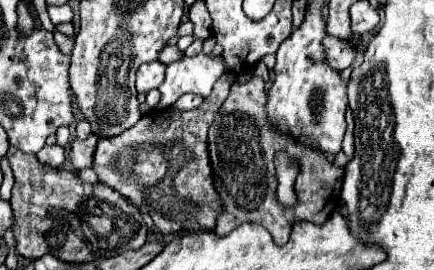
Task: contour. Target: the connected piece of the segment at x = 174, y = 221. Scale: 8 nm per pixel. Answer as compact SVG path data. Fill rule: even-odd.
M234 72L222 74L222 78L218 78L214 84L212 94L206 96L204 102L194 110L152 110L144 114L130 130L114 138L100 138L98 142L92 168L96 170L100 182L108 184L124 198L134 202L136 208L148 210L162 234L202 232L214 230L216 226L222 204L218 202L216 190L212 186L212 168L206 154L206 132L216 116L216 110L230 92L234 82L232 78Z

